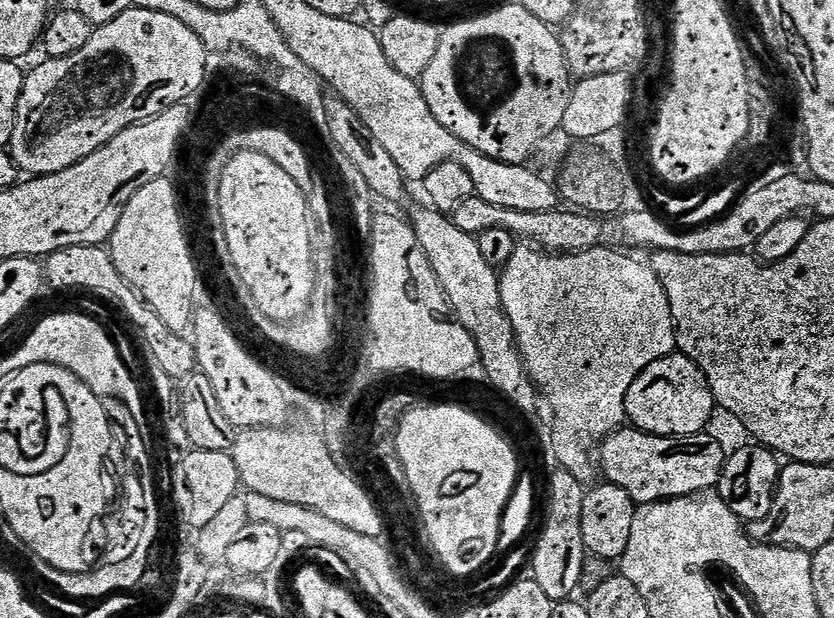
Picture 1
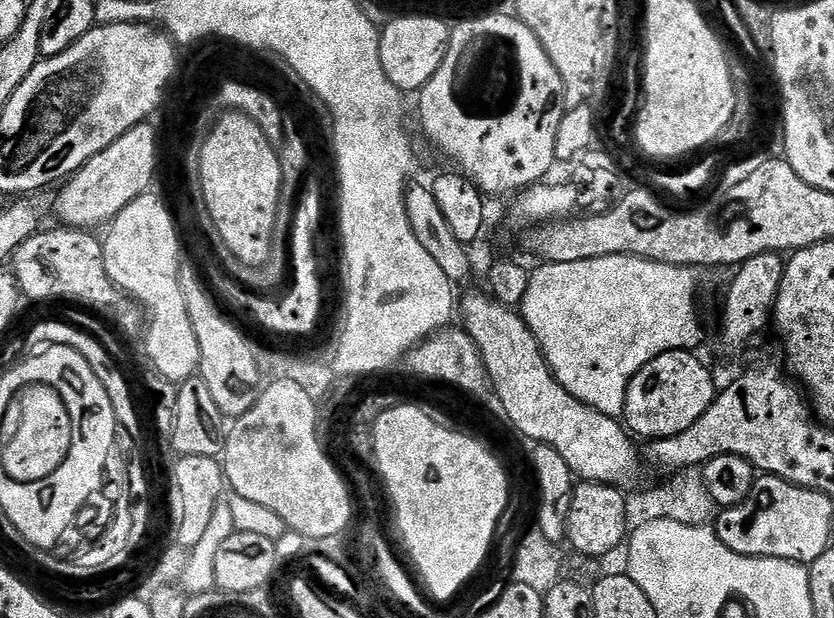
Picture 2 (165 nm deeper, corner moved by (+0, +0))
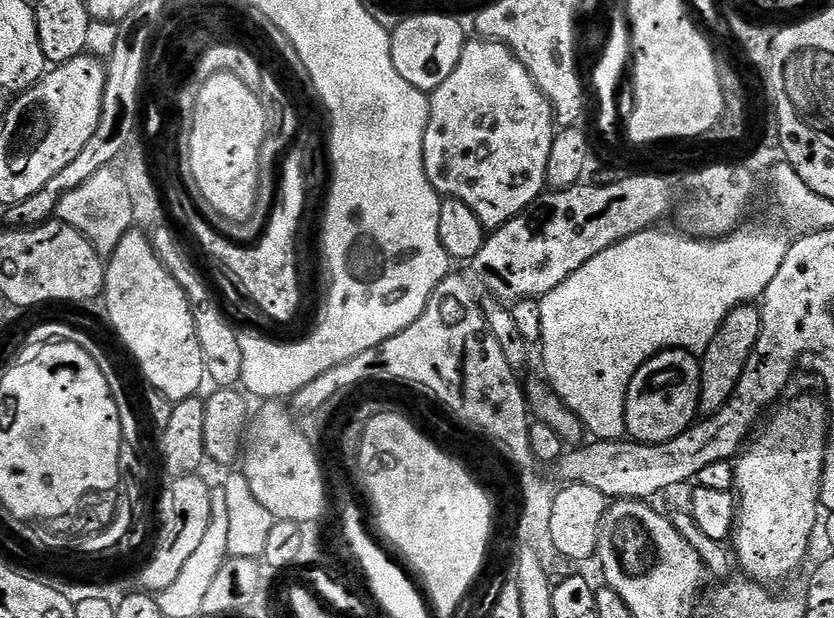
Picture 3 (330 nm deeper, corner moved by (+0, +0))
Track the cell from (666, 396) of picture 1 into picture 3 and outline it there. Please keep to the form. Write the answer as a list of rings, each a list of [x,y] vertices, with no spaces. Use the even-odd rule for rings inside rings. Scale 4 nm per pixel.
[[[669,348],[651,356],[637,370],[628,387],[624,426],[627,435],[641,444],[665,443],[687,431],[700,412],[701,361],[691,352]]]

